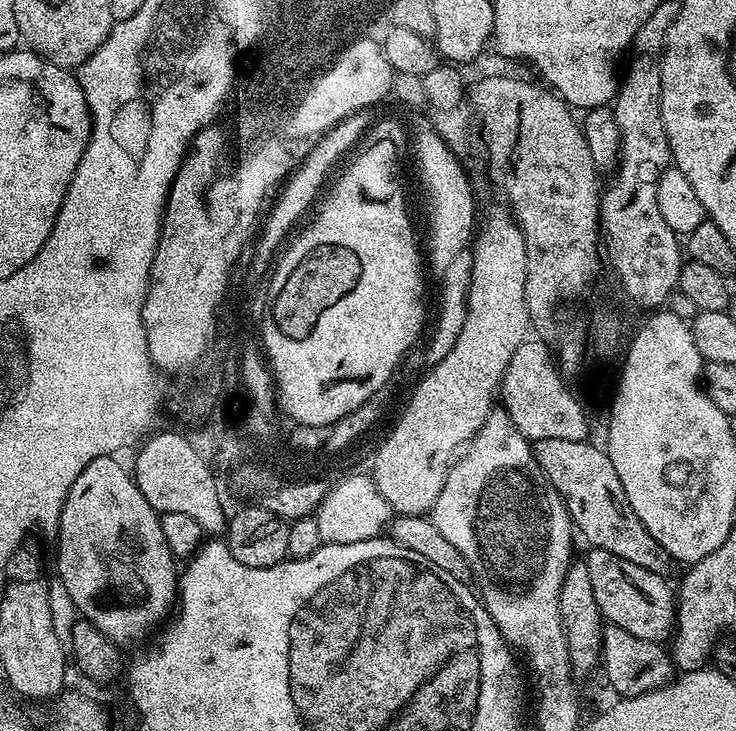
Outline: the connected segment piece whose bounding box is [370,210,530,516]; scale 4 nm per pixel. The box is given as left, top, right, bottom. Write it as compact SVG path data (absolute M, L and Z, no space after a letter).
M503 211L485 220L483 217L475 233L470 248L472 272L467 273L468 313L458 342L442 362L427 369L429 372L421 378L420 385L411 390L408 416L403 416L400 428L396 428L392 440L386 442L376 469L370 473L376 489L386 498L393 513L402 516L431 513L454 457L493 412L492 399L497 399L500 382L506 366L510 366L510 358L514 358L514 350L529 339L526 246L515 215Z

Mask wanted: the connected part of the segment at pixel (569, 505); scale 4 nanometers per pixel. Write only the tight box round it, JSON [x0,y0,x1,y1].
[534,438,674,577]

